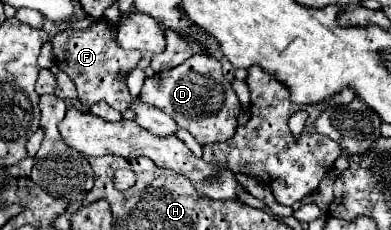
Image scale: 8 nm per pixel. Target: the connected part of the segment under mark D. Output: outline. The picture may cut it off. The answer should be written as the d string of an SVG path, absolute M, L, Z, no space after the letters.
M194 54L188 62L182 62L172 70L154 74L152 78L146 78L140 98L146 104L162 108L168 116L176 120L180 128L186 128L202 146L232 138L238 126L240 100L232 90L230 82L224 78L220 62L206 54Z

